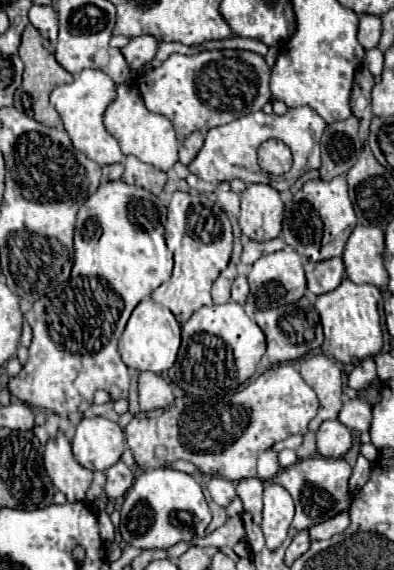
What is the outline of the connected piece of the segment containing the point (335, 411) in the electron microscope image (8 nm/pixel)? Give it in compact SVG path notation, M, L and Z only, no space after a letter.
M315 355L301 363L301 377L319 397L319 411L309 423L309 429L317 431L323 421L337 419L339 415L339 409L343 403L341 401L343 397L341 369L333 359L325 355Z

